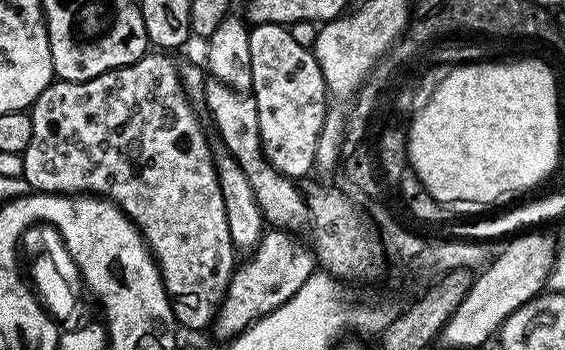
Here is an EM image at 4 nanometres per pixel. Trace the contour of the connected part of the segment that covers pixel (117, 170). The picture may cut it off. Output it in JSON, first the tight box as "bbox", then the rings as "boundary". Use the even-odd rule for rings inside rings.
{"bbox":[23,52,235,331],"boundary":[[[146,52],[135,64],[124,66],[118,70],[109,70],[86,82],[62,82],[55,80],[43,93],[33,101],[29,119],[31,120],[31,144],[27,144],[23,155],[24,180],[30,191],[42,194],[68,194],[70,196],[96,196],[113,202],[137,226],[137,231],[145,239],[150,254],[157,260],[157,267],[161,270],[161,278],[165,281],[165,291],[169,293],[169,300],[173,304],[173,315],[178,327],[189,330],[208,331],[212,327],[217,310],[229,287],[229,281],[235,269],[235,251],[231,232],[227,228],[227,212],[223,208],[223,196],[219,192],[217,167],[215,165],[215,150],[209,147],[205,139],[205,130],[192,108],[193,105],[181,86],[180,69],[178,63],[173,63],[168,53]]]}

